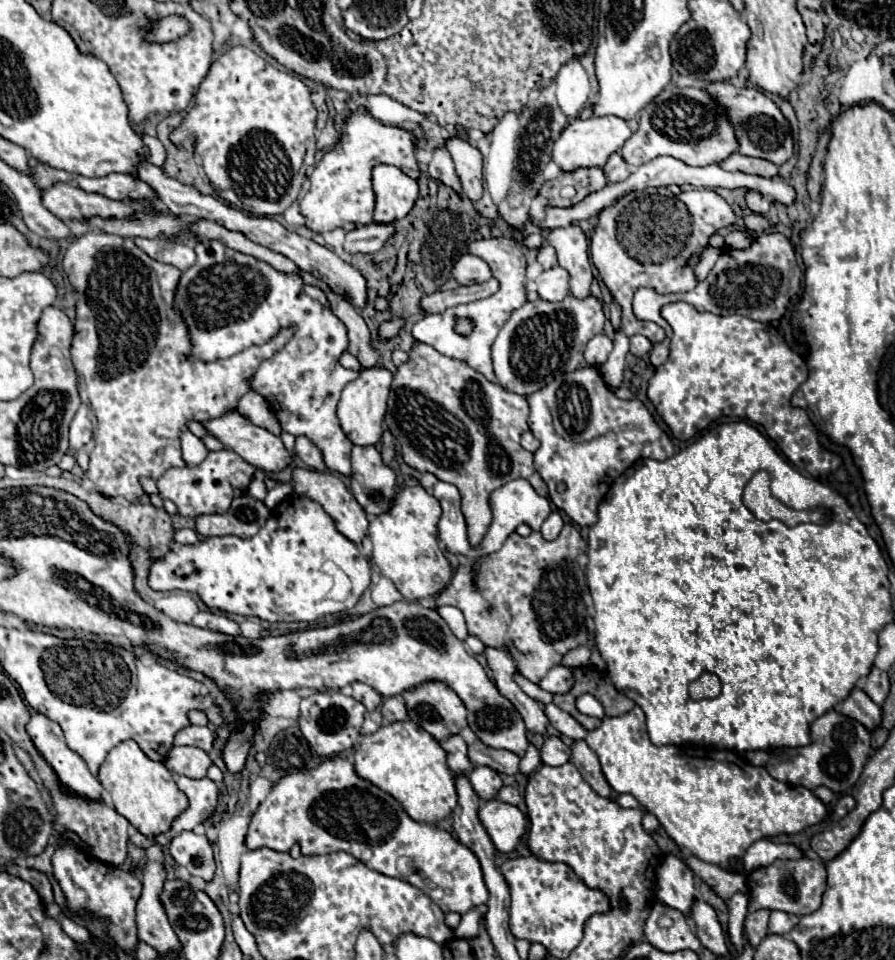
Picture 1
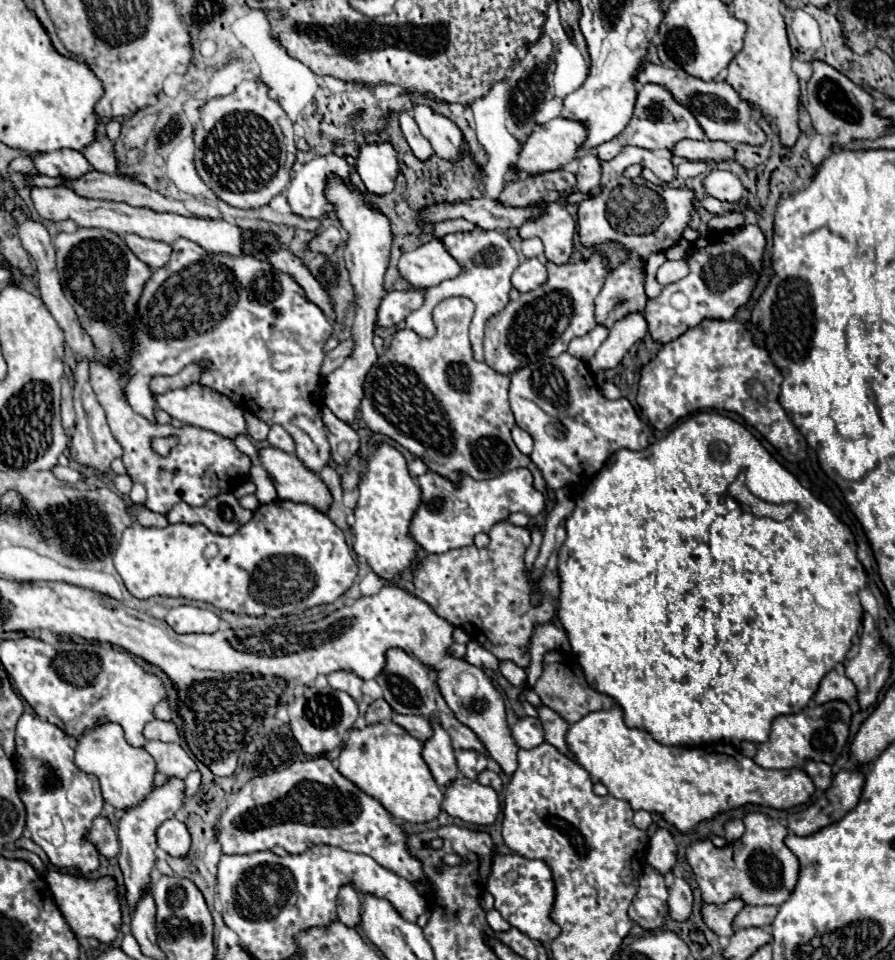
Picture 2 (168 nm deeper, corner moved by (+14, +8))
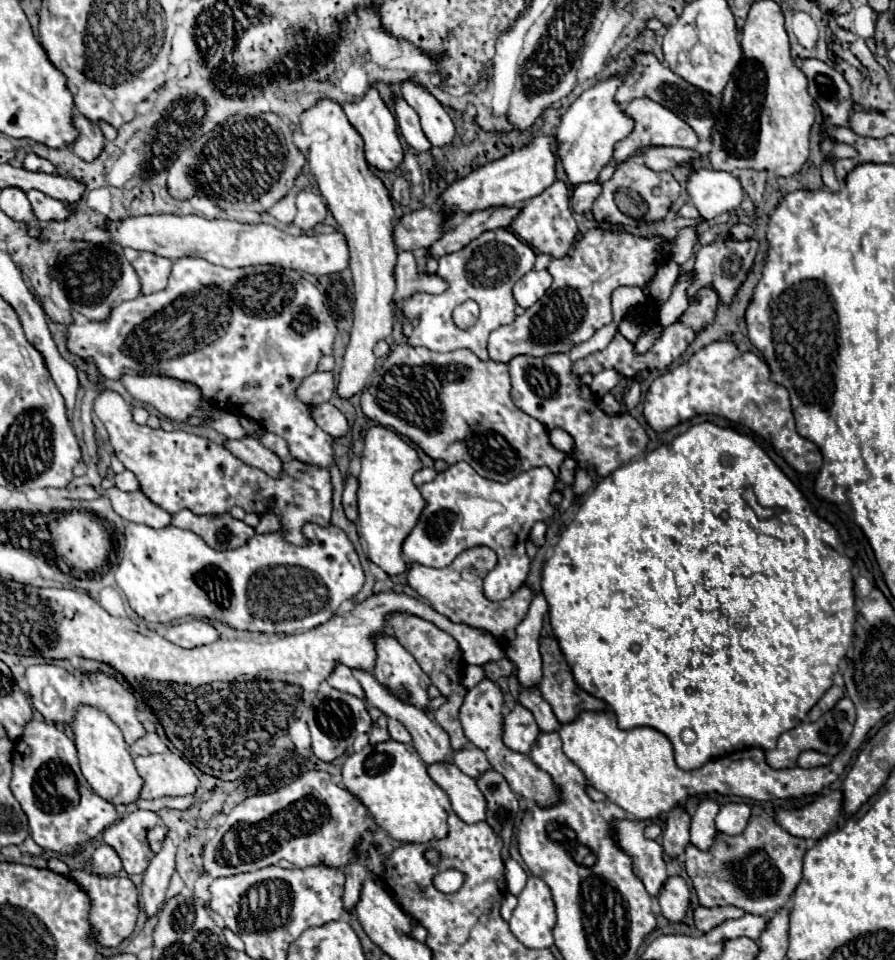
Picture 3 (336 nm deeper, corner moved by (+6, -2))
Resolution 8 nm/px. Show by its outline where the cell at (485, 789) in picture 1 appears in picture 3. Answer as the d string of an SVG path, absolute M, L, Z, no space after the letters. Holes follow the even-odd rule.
M468 745L468 747L470 747L470 749L460 749L460 751L456 751L454 765L456 765L462 773L466 773L468 777L478 779L484 771L490 771L492 765L488 763L486 755L484 755L480 749L476 749L476 747L472 747L472 745Z

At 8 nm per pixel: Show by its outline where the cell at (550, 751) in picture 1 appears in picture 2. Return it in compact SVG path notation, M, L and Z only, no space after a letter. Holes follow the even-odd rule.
M518 717L510 727L510 733L522 749L534 749L544 741L544 731L536 717Z

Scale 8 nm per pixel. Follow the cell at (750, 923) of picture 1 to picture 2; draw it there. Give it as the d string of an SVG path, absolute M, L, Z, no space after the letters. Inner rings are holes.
M730 899L722 905L702 905L700 913L704 923L716 933L716 935L724 935L730 937L734 933L732 929L732 919L736 917L736 913L744 907L744 901L740 899Z

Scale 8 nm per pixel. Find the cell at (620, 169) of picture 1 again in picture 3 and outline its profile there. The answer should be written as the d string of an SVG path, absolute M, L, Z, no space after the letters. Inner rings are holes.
M592 181L592 183L580 183L576 185L574 193L572 193L572 209L576 213L586 213L592 209L592 203L596 201L596 197L600 195L600 181Z

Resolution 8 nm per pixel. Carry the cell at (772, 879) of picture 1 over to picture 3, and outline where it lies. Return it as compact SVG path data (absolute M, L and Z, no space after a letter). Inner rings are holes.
M752 807L752 817L742 835L730 837L718 833L708 851L698 851L694 845L686 847L686 871L694 883L700 905L724 907L734 905L752 915L772 917L788 907L796 885L802 879L802 857L806 841L784 831L762 807Z

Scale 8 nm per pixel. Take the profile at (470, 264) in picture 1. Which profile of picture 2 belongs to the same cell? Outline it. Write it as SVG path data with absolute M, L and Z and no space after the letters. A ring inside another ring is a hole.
M432 239L414 251L402 253L398 273L412 287L426 289L456 277L460 273L460 263L448 255L442 241Z

